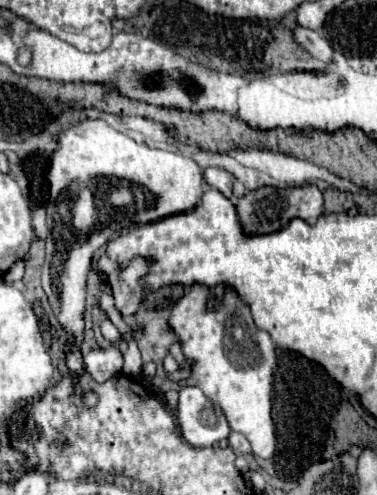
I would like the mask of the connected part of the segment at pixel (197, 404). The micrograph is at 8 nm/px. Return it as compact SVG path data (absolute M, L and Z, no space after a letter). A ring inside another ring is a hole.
M184 386L176 418L182 436L192 446L212 446L230 434L230 424L220 406L216 406L198 386Z

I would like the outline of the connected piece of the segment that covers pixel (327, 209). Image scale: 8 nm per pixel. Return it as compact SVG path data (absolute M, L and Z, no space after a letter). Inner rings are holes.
M336 188L324 190L324 214L332 212L348 212L354 204L352 192L342 192Z

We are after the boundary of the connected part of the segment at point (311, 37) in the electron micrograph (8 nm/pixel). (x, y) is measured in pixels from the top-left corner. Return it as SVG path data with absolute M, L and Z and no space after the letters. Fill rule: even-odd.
M296 26L292 30L292 38L296 34L296 42L308 50L314 58L322 60L322 62L332 62L332 46L328 44L326 38L322 38L318 32L310 30L310 28L302 28L302 26Z

